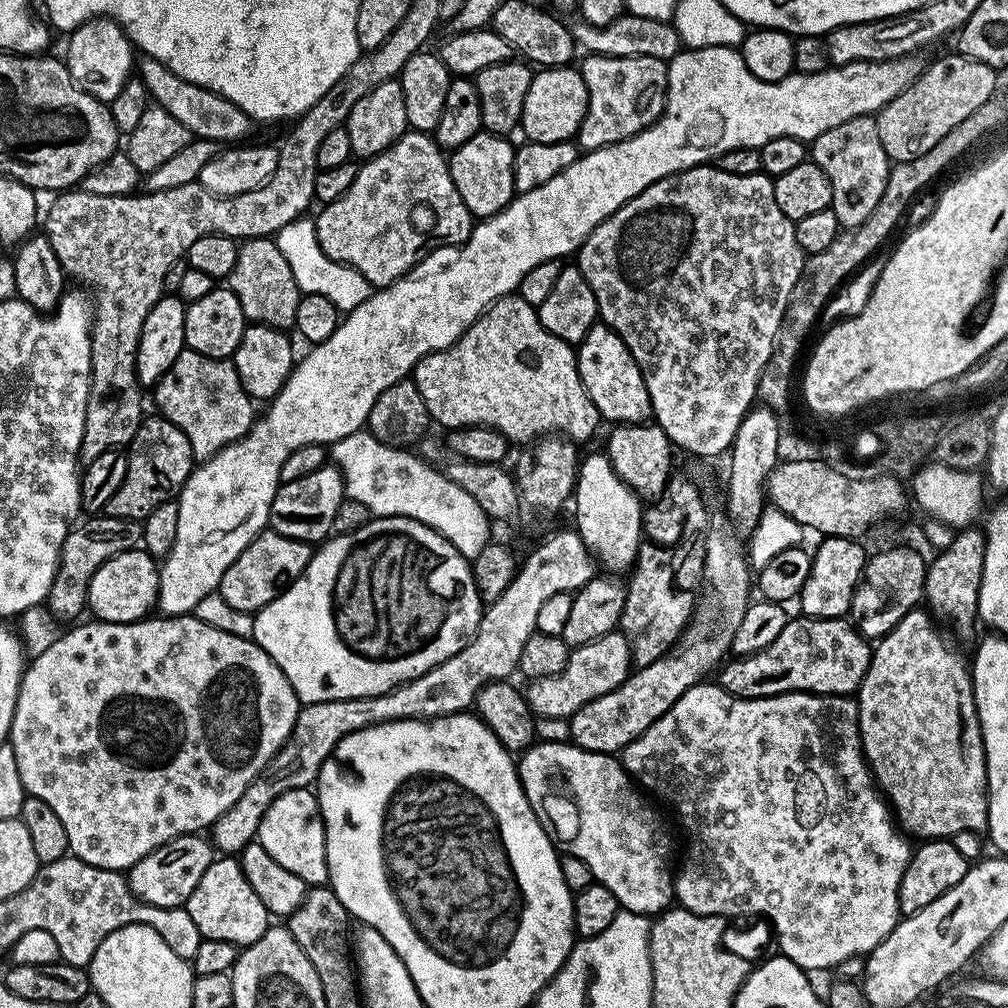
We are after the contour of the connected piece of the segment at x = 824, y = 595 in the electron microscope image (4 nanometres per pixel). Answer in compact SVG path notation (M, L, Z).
M829 536L821 541L813 551L810 574L798 597L799 611L816 619L841 619L851 611L852 591L864 571L868 554L849 537Z

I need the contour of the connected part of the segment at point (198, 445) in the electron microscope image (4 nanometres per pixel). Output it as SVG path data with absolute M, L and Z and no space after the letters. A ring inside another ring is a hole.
M185 347L184 351L178 354L178 358L174 358L174 366L170 366L170 370L166 370L166 374L162 374L160 381L154 385L154 392L156 404L160 407L157 408L159 415L174 422L174 426L181 428L186 438L190 438L192 455L200 462L210 459L214 454L218 454L218 450L230 446L236 440L241 440L254 423L254 415L252 416L254 401L242 386L238 370L231 359L206 358L206 354L198 354Z

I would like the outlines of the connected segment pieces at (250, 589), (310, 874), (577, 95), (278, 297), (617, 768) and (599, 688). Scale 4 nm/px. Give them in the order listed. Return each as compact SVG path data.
M265 530L256 536L238 554L238 558L222 574L222 582L219 586L219 594L234 610L257 613L276 599L293 580L300 577L310 562L313 545L307 540L295 540L289 536L283 536L271 530Z
M311 787L286 790L274 802L270 802L270 810L260 823L258 842L278 862L278 866L286 866L290 874L298 874L308 886L324 886L328 884L328 863L326 862L326 838L320 807L316 801L316 793Z
M572 66L540 68L533 75L530 90L526 90L526 102L522 102L522 118L519 127L524 128L531 142L562 142L577 135L586 118L588 91L579 70Z
M245 239L238 247L238 258L234 262L234 270L226 278L226 284L238 302L242 302L245 321L281 330L291 329L295 325L302 284L294 278L294 270L290 270L275 239Z
M536 742L524 749L518 756L518 771L520 773L520 781L524 787L526 798L530 802L530 806L534 810L534 814L538 818L538 822L544 828L550 830L554 837L555 843L562 846L563 851L567 855L574 858L582 858L582 862L586 862L592 870L592 876L595 883L606 886L606 890L610 890L610 894L614 894L614 898L618 898L621 909L625 912L639 912L640 915L655 918L665 911L673 903L674 900L674 860L672 864L672 836L668 832L664 832L664 828L660 824L656 824L656 816L652 813L652 808L643 800L641 789L637 787L631 776L624 769L623 763L615 755L606 752L591 752L585 748L579 748L578 745L567 743L541 743Z
M617 630L589 644L572 648L566 666L557 676L547 676L531 681L526 688L526 699L533 717L568 720L586 702L610 694L633 671L632 645L623 631Z

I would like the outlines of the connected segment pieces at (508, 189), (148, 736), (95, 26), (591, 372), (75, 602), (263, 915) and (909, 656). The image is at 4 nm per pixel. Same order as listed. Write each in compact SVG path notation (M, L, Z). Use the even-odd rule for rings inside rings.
M481 130L470 142L458 146L448 160L448 173L473 217L483 218L498 214L511 204L516 187L514 186L514 158L516 148L500 134Z
M160 614L157 617L157 620L145 618L129 624L96 620L92 624L77 623L72 626L77 628L72 628L69 632L68 629L61 631L54 646L49 646L25 667L18 690L18 706L14 710L10 743L18 762L18 774L25 793L46 802L46 806L50 806L50 810L58 814L62 830L66 830L68 852L71 855L90 866L115 872L134 867L143 856L174 838L200 834L211 829L212 823L222 818L222 814L226 814L226 810L230 810L230 806L234 806L234 802L238 802L238 798L246 794L246 786L253 784L279 754L294 730L294 722L302 707L286 674L282 674L280 667L256 645L255 640L226 634L226 630L206 626L206 622L199 620L195 614Z
M98 16L72 29L67 40L68 56L66 55L66 63L78 87L86 90L86 94L90 94L96 100L111 102L114 98L118 98L118 94L122 94L122 86L126 86L126 82L133 79L134 76L134 58L132 60L134 45L123 27L109 17Z
M597 322L592 325L584 341L576 348L576 365L586 394L590 394L605 421L612 420L613 425L642 424L653 415L650 394L638 362L630 354L626 342L622 342L622 338L618 338L607 324Z
M97 515L88 518L88 521L79 528L73 527L67 538L62 542L60 559L56 566L56 572L52 575L50 594L46 601L46 607L57 621L75 621L81 611L85 611L88 603L88 587L90 578L110 558L114 558L123 552L129 552L137 547L144 539L144 530L141 521L123 520L113 516Z
M232 854L213 859L198 886L194 886L194 894L190 894L186 907L190 918L194 918L194 926L198 926L205 940L247 946L258 942L258 938L262 938L262 934L270 927L270 913L266 906L262 906L258 894L254 894L250 882L246 882L239 859Z
M917 606L906 614L906 618L902 618L902 622L898 622L898 626L894 626L894 630L890 630L885 636L875 641L872 648L872 661L868 663L868 669L860 683L856 700L860 723L860 748L864 751L864 758L868 762L868 769L872 771L876 787L886 797L899 827L905 833L913 837L920 836L919 838L950 838L962 830L983 833L988 827L988 771L986 770L984 739L980 733L980 719L972 693L970 664L966 656L964 660L962 653L952 649L951 642L940 633L939 627L941 628L941 625L934 619L931 611Z

